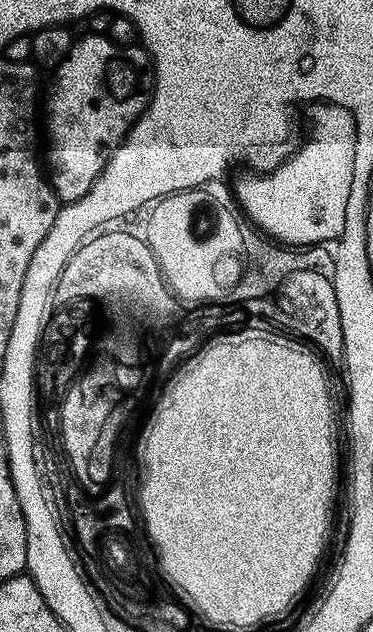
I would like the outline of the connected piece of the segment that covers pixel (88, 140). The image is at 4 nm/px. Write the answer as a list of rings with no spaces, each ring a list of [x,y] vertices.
[[[88,32],[85,37],[79,41],[76,40],[72,44],[69,55],[65,55],[65,59],[59,65],[59,68],[54,70],[53,77],[55,77],[55,86],[51,89],[51,98],[47,101],[47,129],[45,125],[45,133],[51,138],[46,138],[45,141],[45,157],[51,160],[51,169],[49,173],[49,180],[51,186],[54,187],[55,193],[59,196],[60,202],[66,203],[68,201],[76,201],[86,195],[93,187],[93,183],[99,178],[103,169],[109,163],[109,159],[113,155],[113,151],[117,151],[117,147],[127,137],[127,132],[135,125],[139,117],[144,113],[151,103],[151,91],[155,87],[155,71],[151,67],[151,59],[147,55],[146,49],[140,47],[138,44],[116,44],[107,35],[101,33]]]

